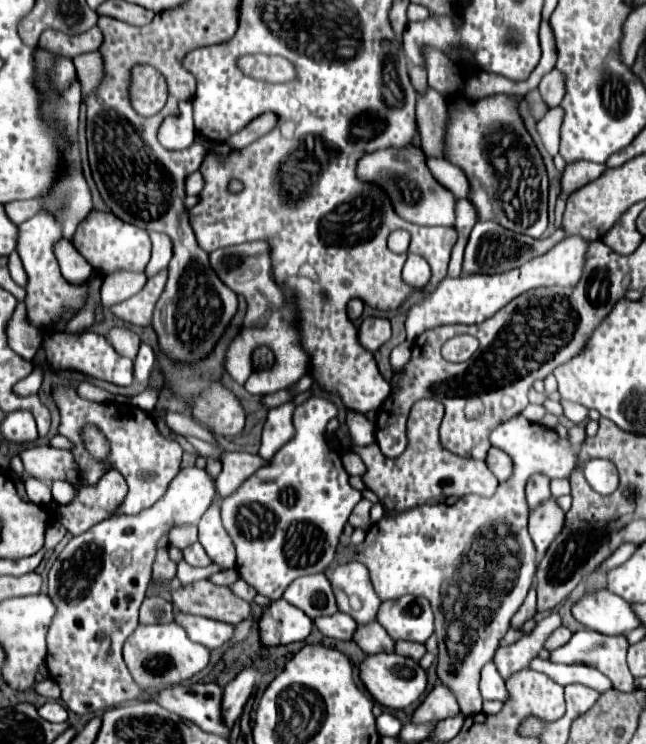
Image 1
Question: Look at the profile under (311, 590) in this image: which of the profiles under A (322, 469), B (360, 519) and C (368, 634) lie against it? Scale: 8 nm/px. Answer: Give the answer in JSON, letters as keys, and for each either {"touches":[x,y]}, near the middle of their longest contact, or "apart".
{"A":{"touches":[297,578]},"B":"apart","C":"apart"}

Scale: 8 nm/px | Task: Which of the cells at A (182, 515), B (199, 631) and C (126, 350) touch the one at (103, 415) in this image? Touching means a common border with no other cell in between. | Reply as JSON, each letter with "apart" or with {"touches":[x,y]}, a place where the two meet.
{"A":{"touches":[154,502]},"B":"apart","C":"apart"}

